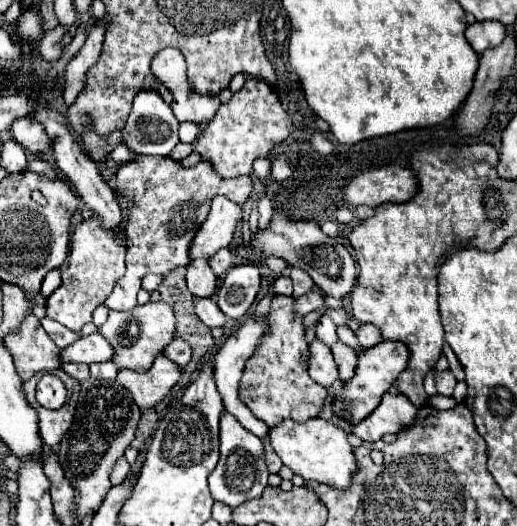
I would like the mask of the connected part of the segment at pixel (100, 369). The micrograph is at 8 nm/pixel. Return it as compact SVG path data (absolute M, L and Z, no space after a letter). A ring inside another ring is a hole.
M113 361L91 365L91 377L95 377L95 379L115 379L117 373L119 373L119 367Z

